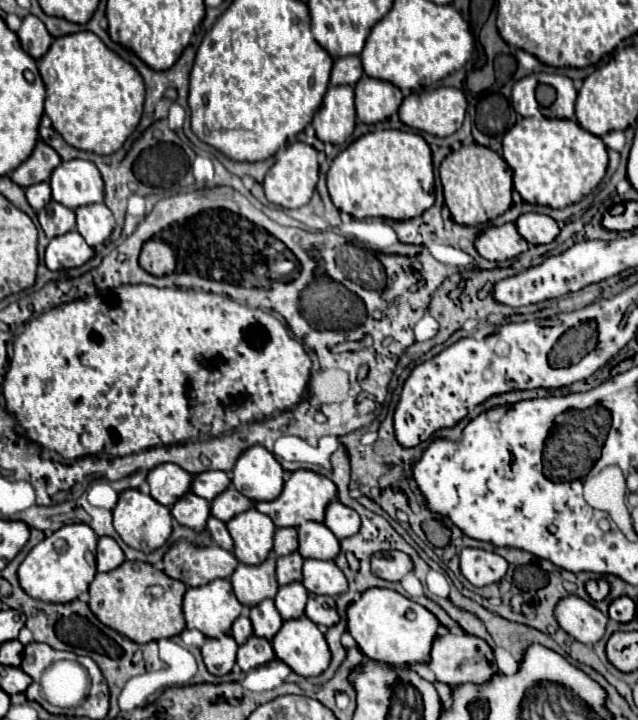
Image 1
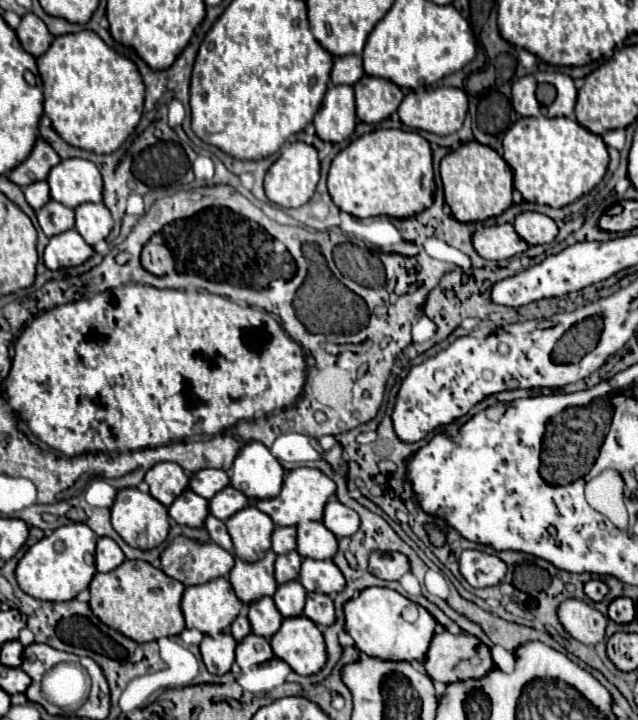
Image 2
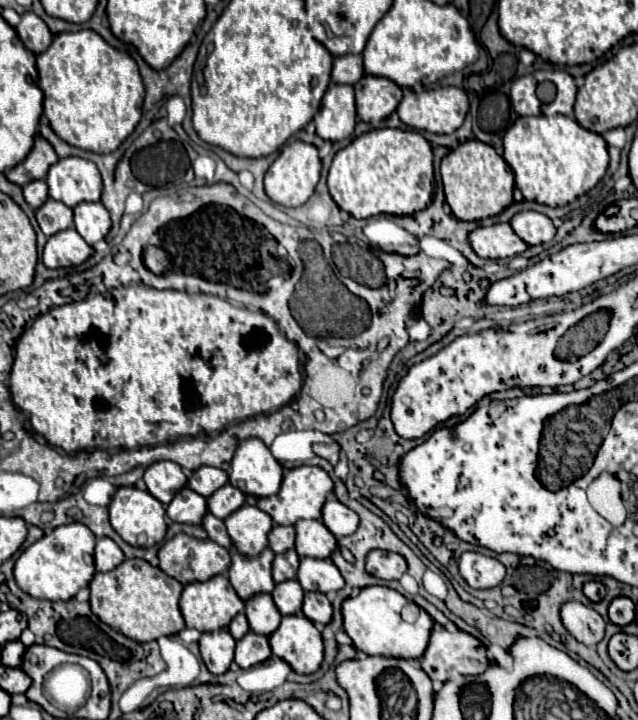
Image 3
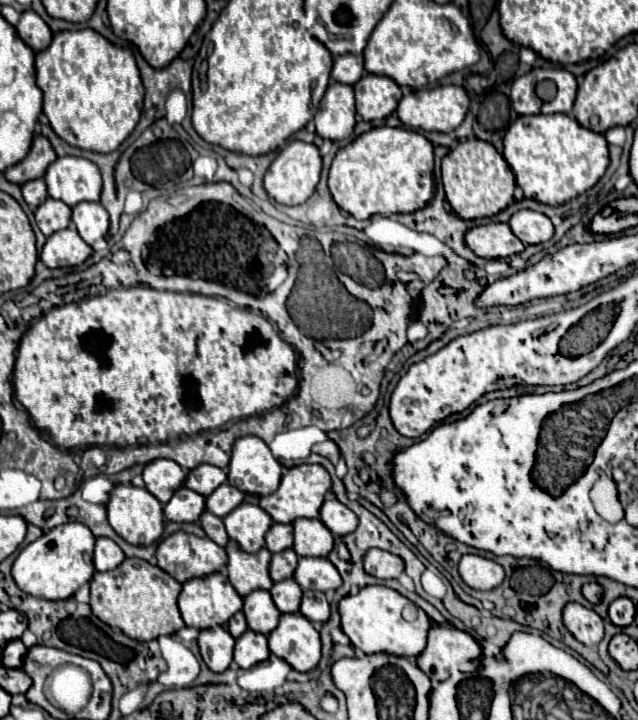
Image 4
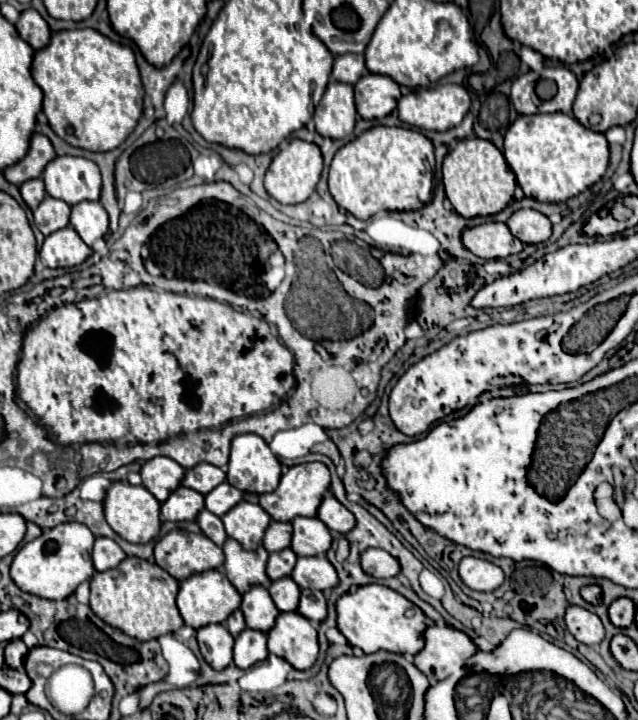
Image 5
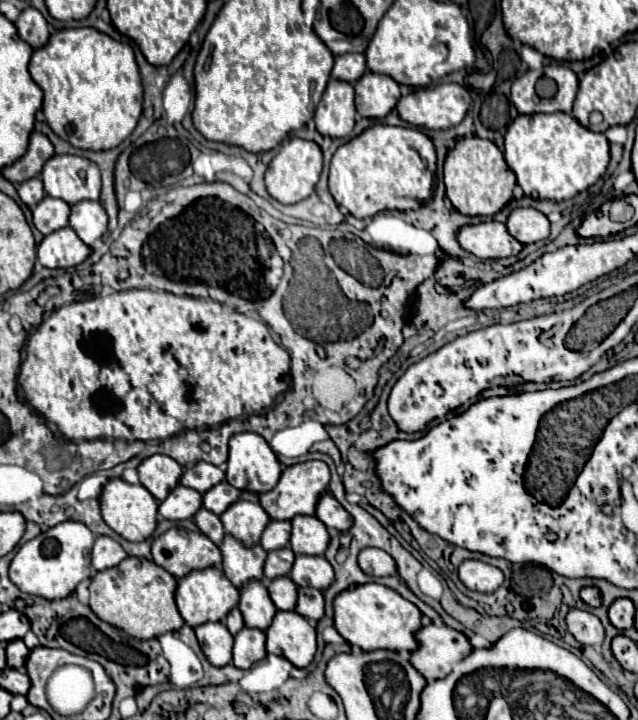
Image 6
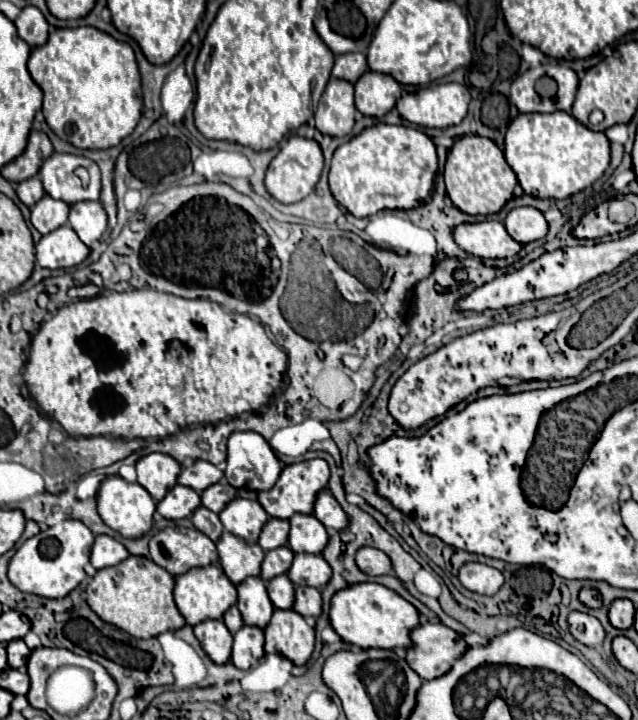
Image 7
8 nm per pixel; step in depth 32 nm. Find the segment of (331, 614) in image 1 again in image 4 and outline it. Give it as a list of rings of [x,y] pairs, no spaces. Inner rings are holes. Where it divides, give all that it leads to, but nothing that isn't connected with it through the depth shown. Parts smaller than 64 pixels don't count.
[[[304,590],[300,612],[312,622],[326,622],[330,618],[330,606],[324,592]]]

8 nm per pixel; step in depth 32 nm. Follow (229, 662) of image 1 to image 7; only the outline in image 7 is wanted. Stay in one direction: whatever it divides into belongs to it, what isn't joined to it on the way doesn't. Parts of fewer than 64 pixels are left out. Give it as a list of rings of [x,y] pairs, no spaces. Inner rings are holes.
[[[204,620],[194,626],[194,634],[200,640],[204,652],[216,664],[224,664],[230,660],[232,634],[222,620]]]

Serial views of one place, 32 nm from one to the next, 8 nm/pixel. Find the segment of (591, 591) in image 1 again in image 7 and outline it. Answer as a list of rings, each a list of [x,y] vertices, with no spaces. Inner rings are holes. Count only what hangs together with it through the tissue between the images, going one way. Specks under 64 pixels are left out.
[[[588,588],[580,590],[580,602],[582,602],[584,606],[588,606],[588,608],[600,608],[600,606],[602,606],[600,594],[598,594],[596,590],[588,590]]]

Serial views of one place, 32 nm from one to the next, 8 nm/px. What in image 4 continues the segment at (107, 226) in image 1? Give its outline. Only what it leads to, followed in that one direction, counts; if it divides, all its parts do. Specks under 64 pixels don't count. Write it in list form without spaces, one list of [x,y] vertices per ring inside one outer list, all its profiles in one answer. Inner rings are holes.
[[[80,202],[72,208],[72,222],[86,244],[94,244],[108,232],[108,212],[100,202]]]

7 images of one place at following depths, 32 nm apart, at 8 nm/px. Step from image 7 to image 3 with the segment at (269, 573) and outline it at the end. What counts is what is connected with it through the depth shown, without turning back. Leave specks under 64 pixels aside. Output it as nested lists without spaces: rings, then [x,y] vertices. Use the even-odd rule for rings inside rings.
[[[286,550],[282,554],[274,556],[272,562],[272,578],[274,582],[284,582],[296,576],[296,564],[298,564],[298,554],[294,550]]]

